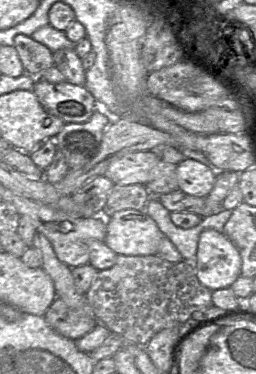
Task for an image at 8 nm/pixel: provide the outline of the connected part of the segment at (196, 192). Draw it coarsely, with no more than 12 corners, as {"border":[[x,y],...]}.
{"border":[[185,158],[177,164],[178,189],[206,197],[215,185],[211,165]]}

